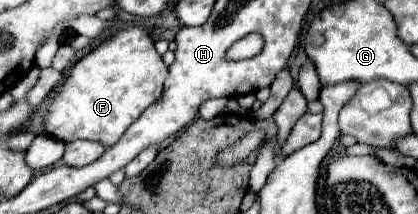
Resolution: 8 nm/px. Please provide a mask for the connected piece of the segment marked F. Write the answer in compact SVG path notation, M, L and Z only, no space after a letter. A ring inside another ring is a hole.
M136 25L124 27L68 71L64 83L50 97L46 131L64 143L88 139L114 145L126 133L126 127L158 99L166 75L168 67L156 53L150 35Z

